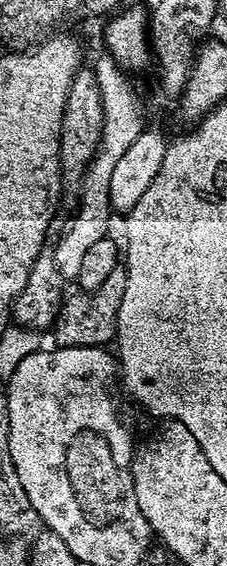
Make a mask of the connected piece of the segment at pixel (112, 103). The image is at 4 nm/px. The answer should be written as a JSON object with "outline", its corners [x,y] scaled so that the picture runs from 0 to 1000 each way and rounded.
{"outline":[[[449,95],[449,101],[427,106],[423,117],[410,115],[405,125],[427,138],[427,150],[441,152],[463,216],[449,217],[445,258],[348,320],[357,325],[335,375],[229,442],[238,461],[251,463],[278,489],[291,491],[335,491],[352,481],[357,459],[370,458],[379,443],[392,443],[414,429],[471,419],[485,382],[498,383],[502,378],[489,364],[498,302],[511,288],[529,286],[533,276],[612,244],[643,217],[643,205],[626,201],[608,166],[559,136],[568,133],[524,118],[498,99]]]}

